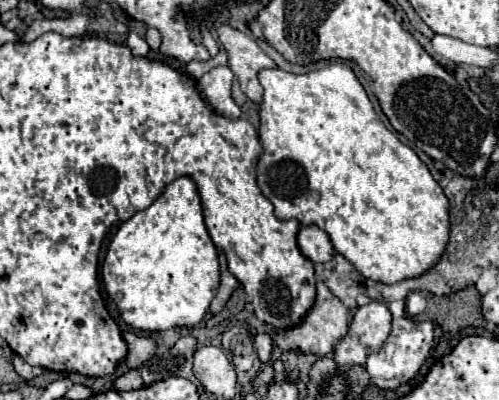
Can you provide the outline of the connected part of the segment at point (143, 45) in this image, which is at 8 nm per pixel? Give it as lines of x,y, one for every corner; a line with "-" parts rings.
134,31
128,35
126,45
134,51
134,55
148,55
148,51
150,51
148,43
144,41
144,37
140,37
140,35
138,35
138,33
134,33

